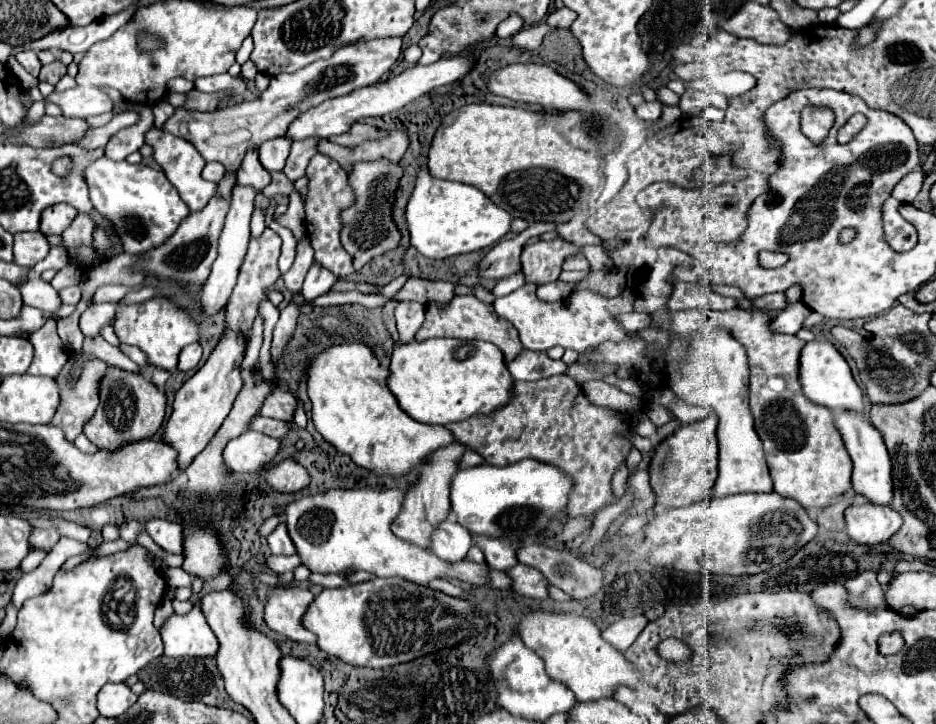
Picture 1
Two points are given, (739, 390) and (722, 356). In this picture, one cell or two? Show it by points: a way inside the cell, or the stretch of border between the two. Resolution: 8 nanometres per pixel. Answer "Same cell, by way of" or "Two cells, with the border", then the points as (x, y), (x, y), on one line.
Same cell, by way of (729, 373)

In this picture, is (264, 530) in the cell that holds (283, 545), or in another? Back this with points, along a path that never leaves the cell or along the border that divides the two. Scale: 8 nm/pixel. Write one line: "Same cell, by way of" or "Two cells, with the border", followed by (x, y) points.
Two cells, with the border (266, 539), (279, 526), (279, 522), (284, 521)

